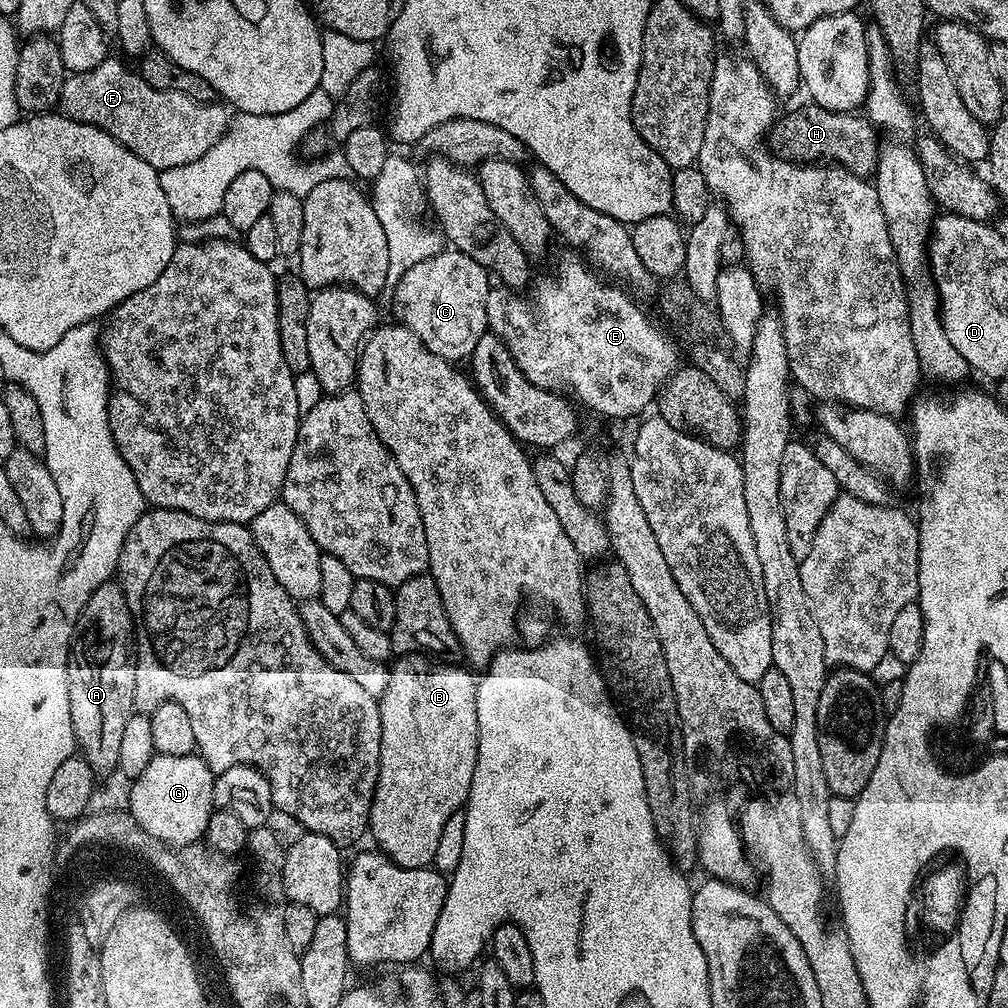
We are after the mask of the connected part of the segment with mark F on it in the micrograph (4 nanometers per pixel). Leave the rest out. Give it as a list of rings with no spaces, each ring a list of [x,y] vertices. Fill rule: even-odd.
[[[104,60],[93,68],[92,65],[85,67],[83,72],[65,75],[59,102],[63,115],[80,120],[84,124],[105,128],[114,139],[122,142],[122,146],[126,146],[126,150],[138,154],[142,162],[150,162],[150,166],[157,170],[184,166],[186,162],[197,160],[227,132],[230,115],[228,116],[229,109],[223,103],[203,104],[194,98],[186,98],[186,94],[154,90],[154,86],[150,86],[141,78],[139,71],[132,69],[131,72],[130,69],[124,68],[125,61],[120,60]]]

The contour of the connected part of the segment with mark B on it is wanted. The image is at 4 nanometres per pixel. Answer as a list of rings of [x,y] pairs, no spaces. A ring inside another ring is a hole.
[[[404,654],[399,659],[391,665],[388,685],[378,698],[382,718],[380,769],[368,827],[370,836],[376,839],[375,847],[398,866],[427,868],[433,863],[446,822],[467,805],[470,782],[474,782],[474,762],[478,762],[478,680],[467,667],[455,668],[455,663],[437,662],[424,654]]]

